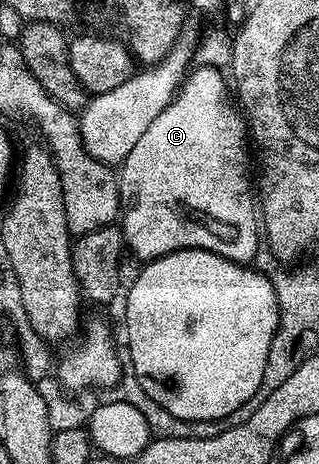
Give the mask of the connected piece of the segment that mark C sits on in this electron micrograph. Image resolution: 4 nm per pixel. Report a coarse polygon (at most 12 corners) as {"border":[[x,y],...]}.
{"border":[[191,70],[119,164],[140,261],[262,247],[246,119]]}

